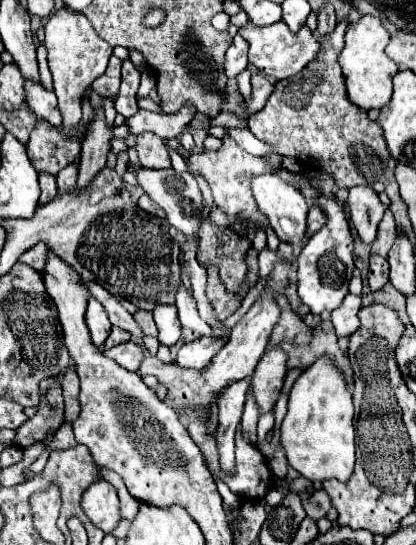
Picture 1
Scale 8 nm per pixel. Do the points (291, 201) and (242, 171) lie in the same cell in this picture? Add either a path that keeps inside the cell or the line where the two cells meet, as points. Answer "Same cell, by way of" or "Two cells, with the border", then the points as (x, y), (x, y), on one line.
Two cells, with the border (269, 226), (268, 219), (261, 215), (256, 201), (253, 199), (249, 181), (261, 173), (272, 172)

